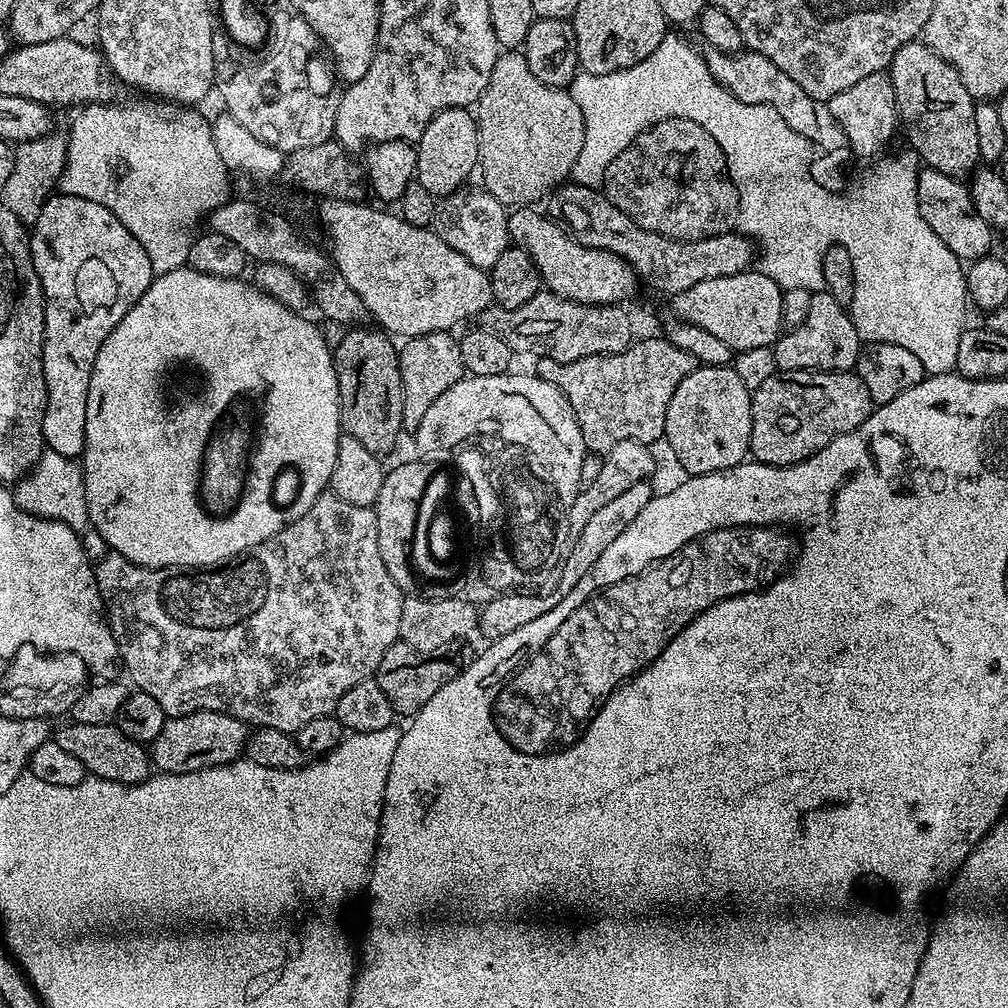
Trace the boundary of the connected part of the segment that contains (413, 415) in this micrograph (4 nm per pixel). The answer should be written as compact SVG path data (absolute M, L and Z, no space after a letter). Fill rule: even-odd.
M451 331L424 333L409 339L405 344L405 348L399 349L401 388L404 395L402 398L403 431L412 434L415 433L418 422L422 422L426 409L443 392L450 390L454 382L463 380L466 373L459 339Z

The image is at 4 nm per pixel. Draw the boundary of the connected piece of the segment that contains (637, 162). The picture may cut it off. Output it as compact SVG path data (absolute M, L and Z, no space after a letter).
M671 116L657 124L651 124L645 132L639 132L630 146L610 162L602 181L602 191L609 202L618 206L642 230L668 236L672 240L701 240L733 231L740 222L740 195L728 173L728 163L722 154L722 146L710 138L710 134L698 122Z

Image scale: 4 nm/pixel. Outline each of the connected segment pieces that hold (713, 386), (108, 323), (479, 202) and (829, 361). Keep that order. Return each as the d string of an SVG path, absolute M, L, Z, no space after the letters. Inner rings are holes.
M697 366L678 382L678 390L674 390L674 398L670 398L663 439L668 440L669 450L688 476L701 476L745 463L751 425L752 393L742 386L742 378L738 378L735 370L731 366Z
M52 194L47 197L36 222L31 225L30 247L32 250L32 271L38 274L44 295L44 377L48 391L48 409L42 422L44 442L51 451L57 452L59 456L80 458L84 454L86 394L90 394L90 374L94 370L94 358L98 358L98 350L102 346L102 342L106 342L106 338L114 330L114 326L118 326L118 322L122 322L122 318L138 302L138 298L142 298L142 294L146 294L146 290L152 285L154 273L150 266L150 258L146 258L146 250L142 250L138 238L134 238L130 234L130 230L126 230L122 220L115 217L114 214L110 214L110 210L106 210L106 206L98 206L98 202L90 202L86 198L78 198L77 196Z
M465 186L443 197L436 205L436 223L434 231L442 242L462 254L474 266L490 270L498 258L502 258L502 250L510 247L508 235L508 217L505 205L498 202L482 186Z
M827 290L819 291L811 293L804 323L785 331L777 339L774 351L779 371L847 372L855 369L862 341L860 335L856 333L849 309L845 305L839 304Z

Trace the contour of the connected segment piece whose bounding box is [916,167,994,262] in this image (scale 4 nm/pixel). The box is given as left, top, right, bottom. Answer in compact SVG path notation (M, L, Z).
M925 167L921 171L918 182L918 206L922 218L946 242L946 246L962 262L971 262L989 255L993 251L992 236L994 229L986 222L982 222L982 217L978 215L978 210L974 210L974 202L969 185L964 180L955 180L952 176L942 174L938 170Z

